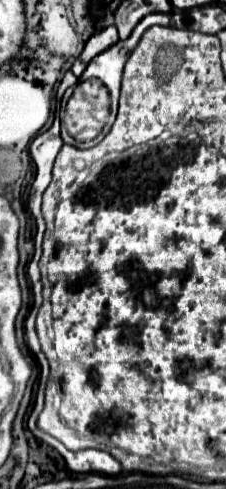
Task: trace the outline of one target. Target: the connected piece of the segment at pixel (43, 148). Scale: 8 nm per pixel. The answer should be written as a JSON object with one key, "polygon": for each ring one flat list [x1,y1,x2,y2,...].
{"polygon":[[57,121,47,131,39,133,33,139,31,147,29,147,29,153,31,153,31,159,35,163,37,175,35,175,35,181,31,185,28,209,36,222,36,229,45,229,46,231,46,224,41,213,42,195,43,191,47,189,49,181,51,181,53,161,55,161,55,157,57,157,61,147,63,147,63,139,59,135,59,123]]}

